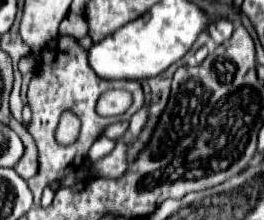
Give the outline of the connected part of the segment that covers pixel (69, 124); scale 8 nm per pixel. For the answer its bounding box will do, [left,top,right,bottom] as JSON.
[56,111,81,145]

